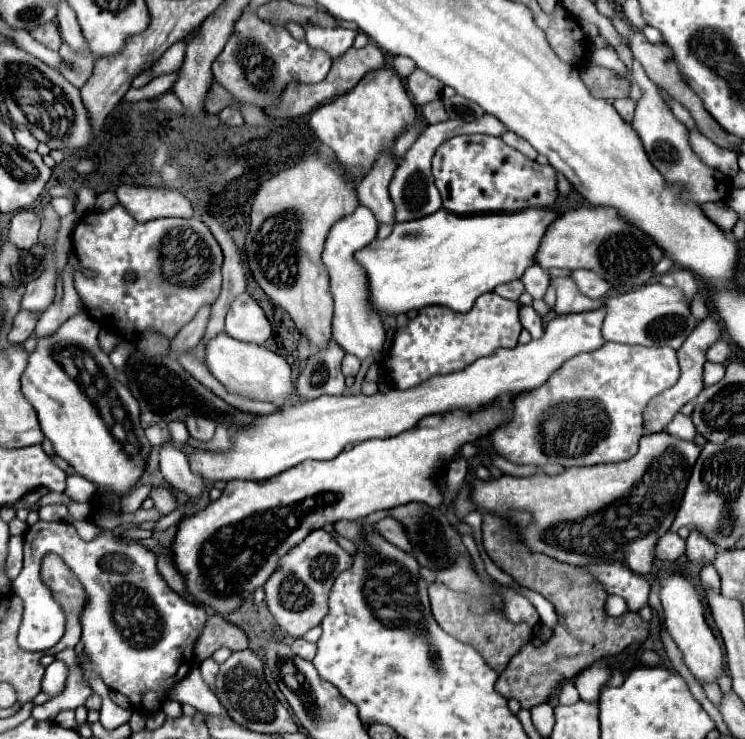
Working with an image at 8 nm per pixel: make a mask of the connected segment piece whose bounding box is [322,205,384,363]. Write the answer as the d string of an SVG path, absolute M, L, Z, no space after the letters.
M358 205L352 215L342 217L330 229L330 235L326 239L326 247L324 247L324 253L322 253L322 261L328 267L330 283L332 283L332 295L334 295L334 321L332 321L334 341L346 353L352 353L358 359L368 359L368 357L376 355L376 363L382 363L380 351L382 351L382 345L384 345L384 325L368 303L364 269L354 259L354 251L366 247L376 237L376 231L378 231L378 221L376 221L374 213L368 207Z

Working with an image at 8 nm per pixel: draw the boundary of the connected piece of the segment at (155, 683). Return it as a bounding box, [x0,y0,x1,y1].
[12,521,208,713]

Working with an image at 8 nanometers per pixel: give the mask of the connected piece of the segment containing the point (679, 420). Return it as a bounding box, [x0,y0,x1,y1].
[666,413,696,441]

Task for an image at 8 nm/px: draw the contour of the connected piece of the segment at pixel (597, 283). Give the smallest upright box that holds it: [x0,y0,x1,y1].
[572,269,610,299]

